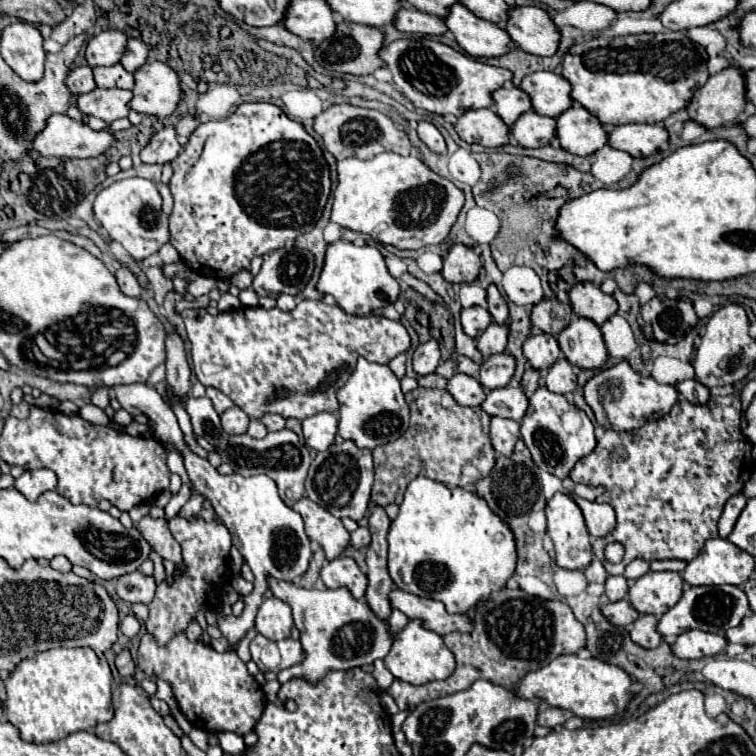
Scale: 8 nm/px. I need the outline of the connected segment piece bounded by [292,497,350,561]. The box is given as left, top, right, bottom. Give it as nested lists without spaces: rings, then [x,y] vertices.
[[[304,497],[292,509],[302,515],[304,525],[306,525],[306,535],[312,541],[320,543],[328,561],[340,557],[342,551],[350,547],[350,533],[346,531],[342,521],[330,515],[318,503],[312,503],[310,499]]]

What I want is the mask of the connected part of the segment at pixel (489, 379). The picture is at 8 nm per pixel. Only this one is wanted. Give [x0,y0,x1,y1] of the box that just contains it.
[480,353,516,389]

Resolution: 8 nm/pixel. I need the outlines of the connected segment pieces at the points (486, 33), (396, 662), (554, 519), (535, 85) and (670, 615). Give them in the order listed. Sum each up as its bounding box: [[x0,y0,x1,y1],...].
[[446,3,510,57],[384,621,456,685],[546,491,592,569],[520,71,574,117],[658,585,750,637]]

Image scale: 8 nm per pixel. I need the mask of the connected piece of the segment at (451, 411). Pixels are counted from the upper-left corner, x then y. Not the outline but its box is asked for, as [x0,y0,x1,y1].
[372,387,496,505]

